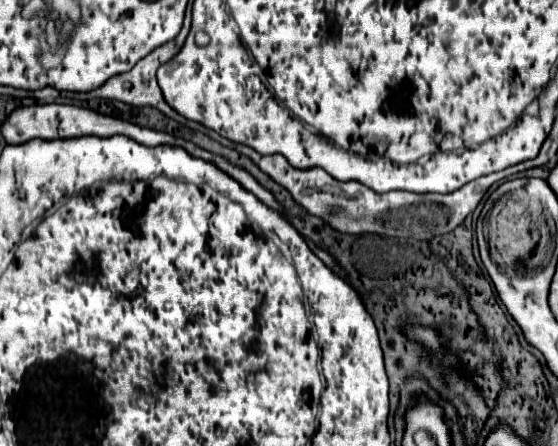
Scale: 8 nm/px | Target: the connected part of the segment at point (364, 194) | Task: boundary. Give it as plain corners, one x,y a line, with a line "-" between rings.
222,138
222,144
250,156
260,166
260,170
264,170
274,182
284,186
292,194
292,198
300,206
304,206
312,216
326,220
330,226
346,234
372,232
372,234
386,234
386,236
408,236
408,238
418,238
418,240
430,240
432,236
448,234
456,226
460,226
470,212
476,210
476,206
480,204
480,200
484,198
484,194
494,182
522,172
522,164
516,164
502,172
476,178
474,182
450,194
412,194
412,192
376,194
358,182
338,182
330,174
326,174
322,168
296,170
294,166
286,162
282,154
262,156
256,150
250,150
250,146
242,146
226,138

